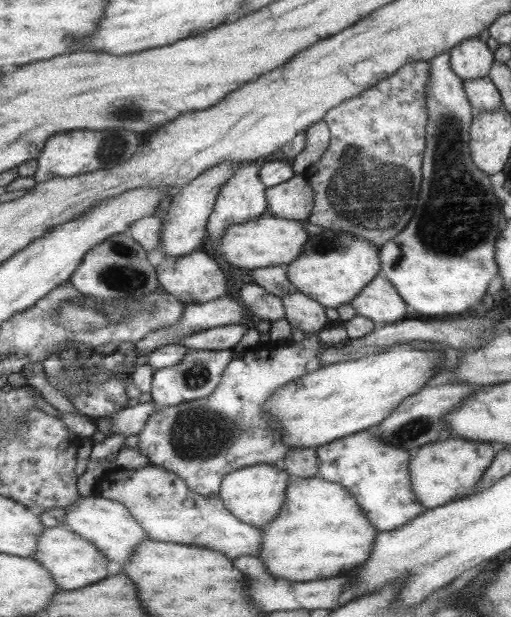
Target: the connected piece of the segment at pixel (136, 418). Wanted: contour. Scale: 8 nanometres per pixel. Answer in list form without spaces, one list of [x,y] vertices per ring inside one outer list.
[[[154,400],[126,407],[126,409],[118,411],[116,418],[114,416],[112,419],[111,430],[114,434],[124,434],[126,437],[140,434],[156,411],[157,405]]]

